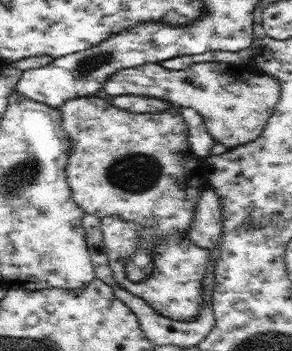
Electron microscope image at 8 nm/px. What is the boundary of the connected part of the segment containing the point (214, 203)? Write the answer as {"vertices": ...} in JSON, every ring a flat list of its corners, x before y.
{"vertices":[[208,183,206,189,202,189,190,229,186,233,192,243,196,243,202,249,214,249,220,245,222,239,222,209,220,209,220,197,216,195,214,187]]}

